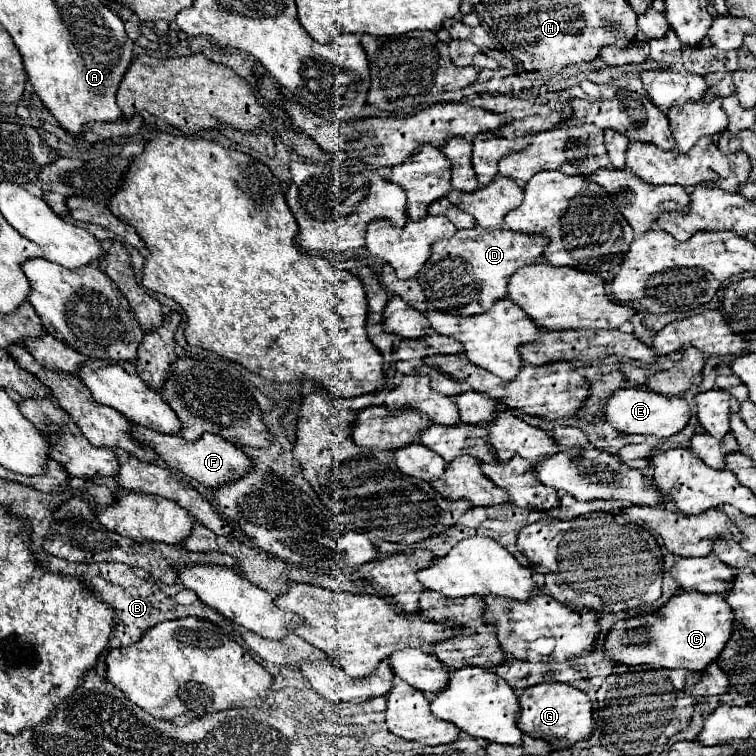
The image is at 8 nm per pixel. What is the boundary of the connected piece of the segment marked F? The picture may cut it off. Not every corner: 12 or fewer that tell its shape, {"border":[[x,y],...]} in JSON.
{"border":[[131,425],[171,469],[215,489],[251,467],[239,447]]}

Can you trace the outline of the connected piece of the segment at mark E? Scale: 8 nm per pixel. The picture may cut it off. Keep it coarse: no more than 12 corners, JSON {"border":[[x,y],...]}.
{"border":[[641,387],[617,389],[603,421],[621,433],[671,437],[689,405]]}

